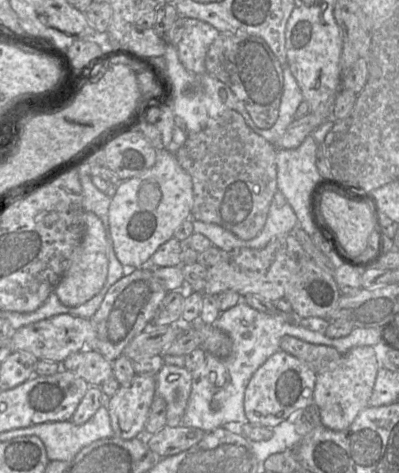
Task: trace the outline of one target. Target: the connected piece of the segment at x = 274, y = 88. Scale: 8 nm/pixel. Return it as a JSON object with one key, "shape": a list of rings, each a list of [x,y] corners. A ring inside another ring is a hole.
{"shape":[[[220,33],[210,45],[205,66],[207,73],[227,85],[260,129],[271,128],[278,118],[284,90],[282,67],[260,37],[248,33]]]}

